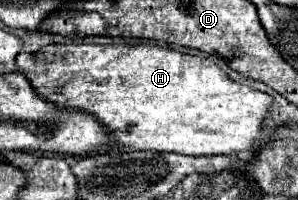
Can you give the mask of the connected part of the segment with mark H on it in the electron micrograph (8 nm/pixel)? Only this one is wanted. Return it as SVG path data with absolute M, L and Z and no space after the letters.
M48 45L36 53L18 53L16 67L20 73L26 75L26 79L30 81L30 85L42 99L54 103L58 109L64 109L64 111L88 113L96 117L102 125L106 125L106 129L110 129L110 135L114 137L112 143L118 145L120 151L174 151L182 155L222 155L222 153L254 151L256 141L258 141L258 131L272 105L270 95L230 81L224 75L224 71L218 65L214 65L214 61L198 57L198 55L188 55L188 53L180 53L174 49L166 49L166 47L156 47L156 45L134 45L134 47L130 45L106 45L106 47L102 45Z

